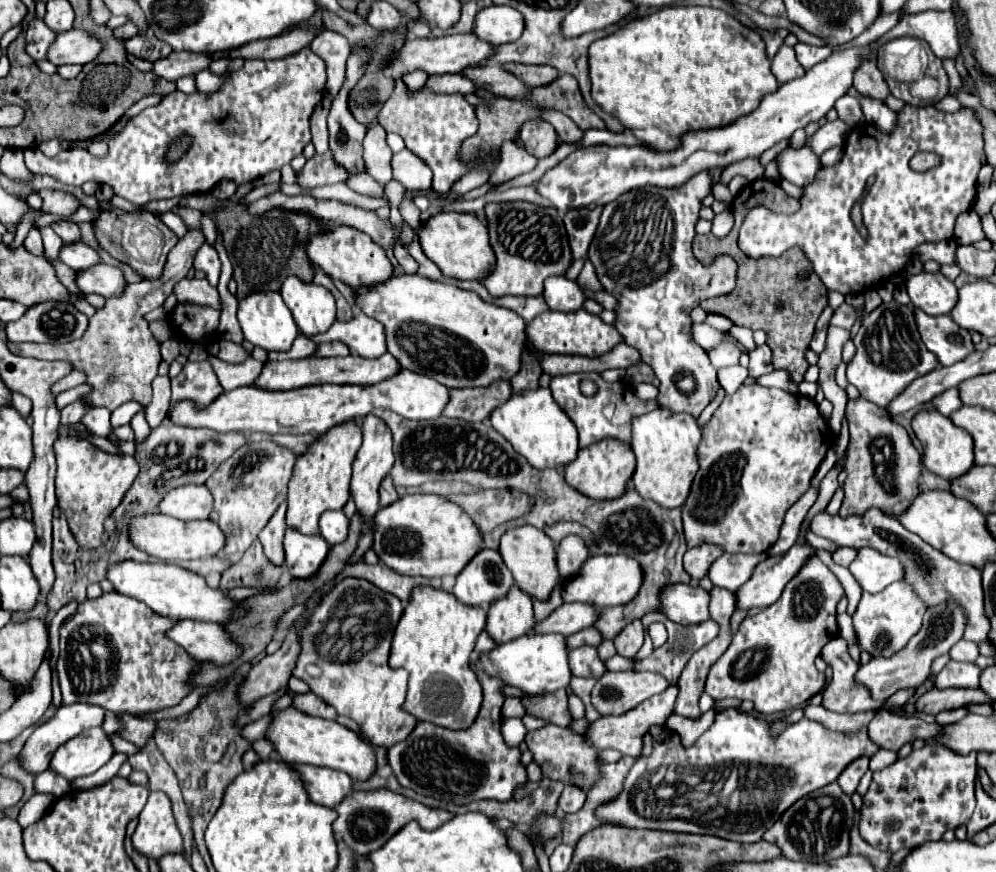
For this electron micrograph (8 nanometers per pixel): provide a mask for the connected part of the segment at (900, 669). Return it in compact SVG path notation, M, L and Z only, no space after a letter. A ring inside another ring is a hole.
M938 604L926 612L922 630L908 642L908 646L902 652L890 658L884 656L872 658L868 664L860 666L856 680L868 686L874 700L886 700L900 688L916 688L926 680L932 662L938 656L946 654L962 638L964 628L966 628L966 612L962 612L960 604Z

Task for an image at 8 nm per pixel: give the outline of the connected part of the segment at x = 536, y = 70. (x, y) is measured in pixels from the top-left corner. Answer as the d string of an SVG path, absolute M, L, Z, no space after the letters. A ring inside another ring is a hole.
M506 64L506 70L510 70L514 76L518 76L526 86L542 86L554 82L560 72L550 66L526 66L526 64Z

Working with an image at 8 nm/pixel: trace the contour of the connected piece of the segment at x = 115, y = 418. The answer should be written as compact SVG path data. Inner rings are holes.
M127 402L117 410L111 413L110 422L112 426L122 426L122 424L128 424L144 406L138 404L138 402Z

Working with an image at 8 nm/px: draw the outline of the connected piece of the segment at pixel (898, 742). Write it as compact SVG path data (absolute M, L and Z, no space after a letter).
M878 710L878 714L868 724L868 730L870 730L870 738L880 748L898 752L910 740L932 742L936 736L942 734L944 728L936 722L928 724L916 716L898 718L894 714L890 714L888 710Z

